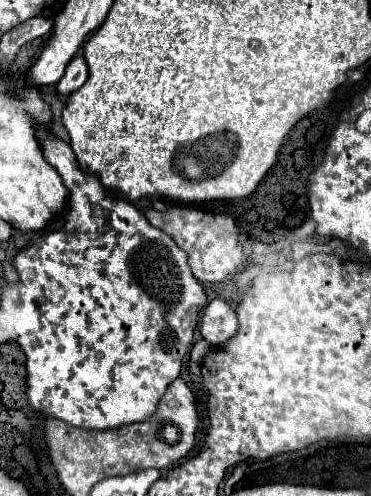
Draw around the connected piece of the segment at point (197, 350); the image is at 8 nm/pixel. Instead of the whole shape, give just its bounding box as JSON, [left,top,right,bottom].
[190,339,212,364]

